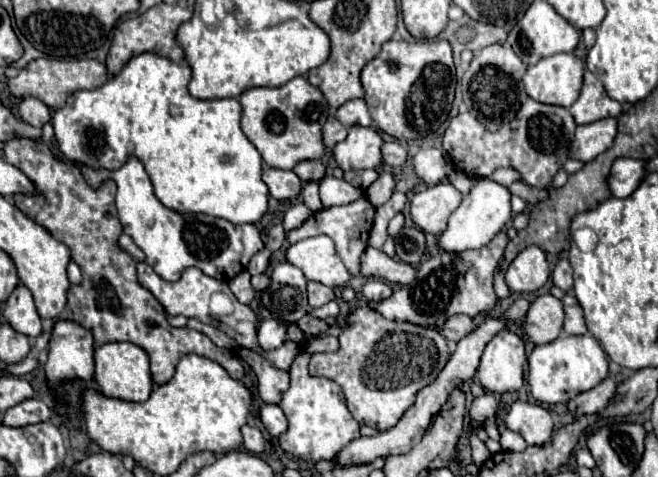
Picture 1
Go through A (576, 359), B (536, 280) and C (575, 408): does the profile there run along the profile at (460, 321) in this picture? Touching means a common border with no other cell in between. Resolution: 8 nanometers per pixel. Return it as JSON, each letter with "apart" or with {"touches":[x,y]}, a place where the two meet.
{"A":"apart","B":"apart","C":"apart"}

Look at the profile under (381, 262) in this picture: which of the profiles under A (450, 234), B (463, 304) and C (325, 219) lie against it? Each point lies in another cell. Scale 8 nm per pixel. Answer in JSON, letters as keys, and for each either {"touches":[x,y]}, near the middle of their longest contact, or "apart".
{"A":"apart","B":{"touches":[413,279]},"C":{"touches":[359,260]}}

